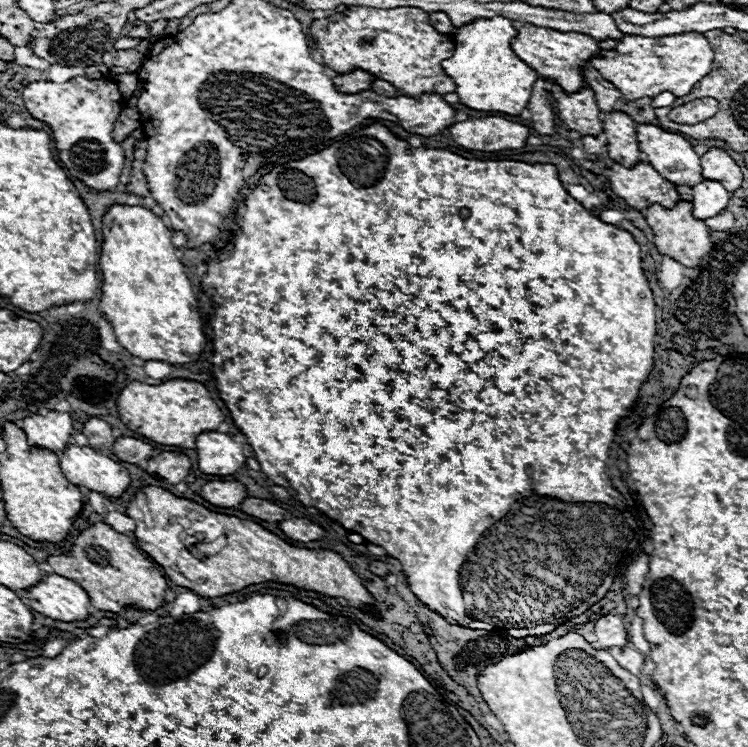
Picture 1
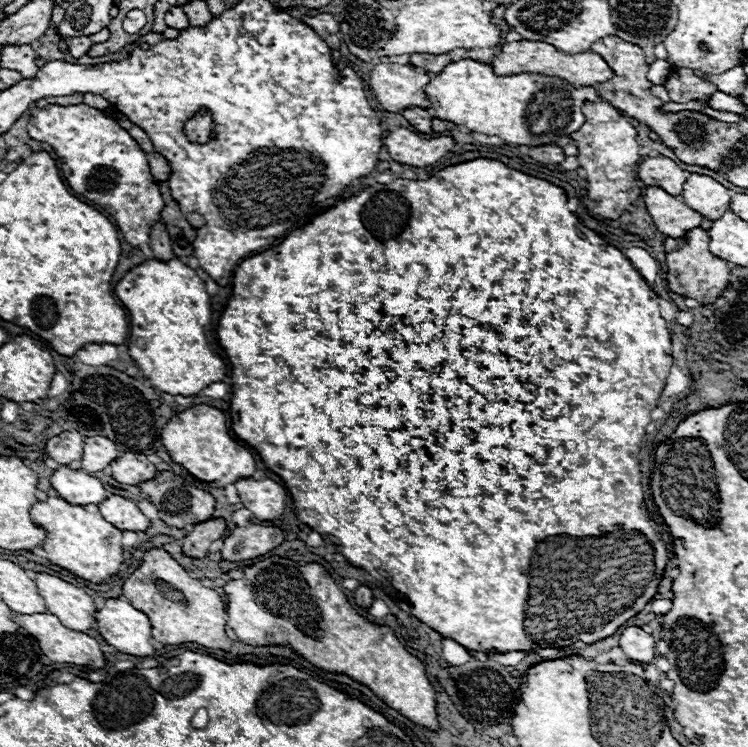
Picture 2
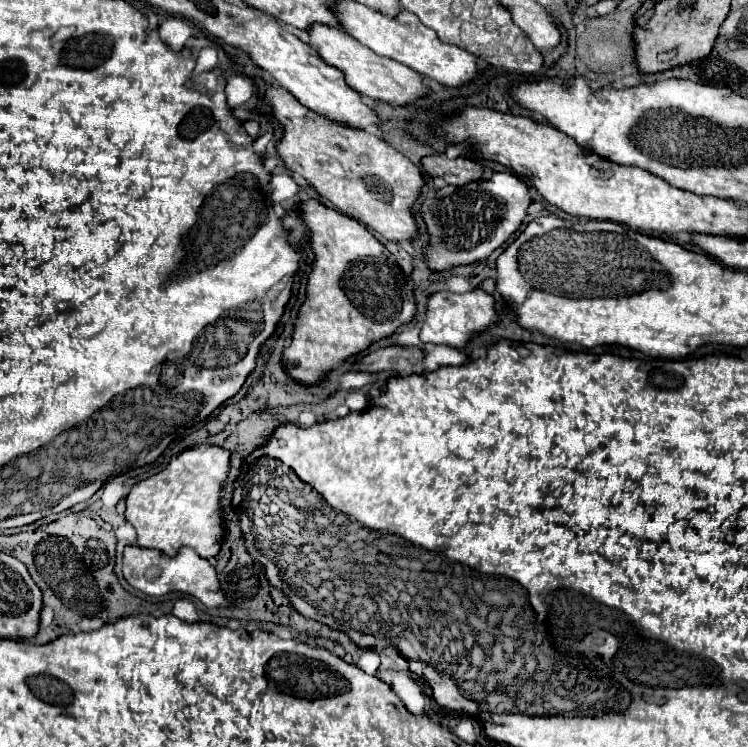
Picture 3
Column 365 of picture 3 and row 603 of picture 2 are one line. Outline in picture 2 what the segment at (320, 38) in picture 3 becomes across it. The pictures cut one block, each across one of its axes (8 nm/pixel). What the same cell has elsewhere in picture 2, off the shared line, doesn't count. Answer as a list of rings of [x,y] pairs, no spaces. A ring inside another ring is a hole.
[[[44,572],[36,574],[34,582],[38,594],[46,600],[48,612],[58,616],[64,626],[80,632],[94,628],[96,602],[82,588],[76,588],[70,582],[64,582],[58,576],[50,576]]]

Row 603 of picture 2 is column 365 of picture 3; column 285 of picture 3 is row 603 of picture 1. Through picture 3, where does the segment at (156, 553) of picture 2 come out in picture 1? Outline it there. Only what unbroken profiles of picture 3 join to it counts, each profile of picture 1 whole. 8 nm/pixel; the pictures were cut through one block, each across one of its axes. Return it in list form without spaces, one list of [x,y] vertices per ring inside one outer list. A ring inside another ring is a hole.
[[[96,522],[86,528],[76,538],[68,554],[48,556],[46,564],[52,568],[54,574],[70,578],[80,588],[84,588],[90,598],[90,604],[98,610],[118,612],[130,604],[142,610],[156,610],[164,604],[164,590],[168,586],[156,564],[146,560],[142,556],[142,550],[136,548],[136,544],[128,536],[116,532],[104,522]]]

